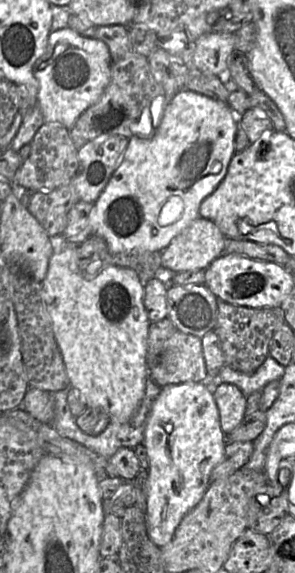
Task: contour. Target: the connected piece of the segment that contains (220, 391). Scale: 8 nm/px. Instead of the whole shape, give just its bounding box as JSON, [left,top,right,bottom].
[213,383,247,433]

